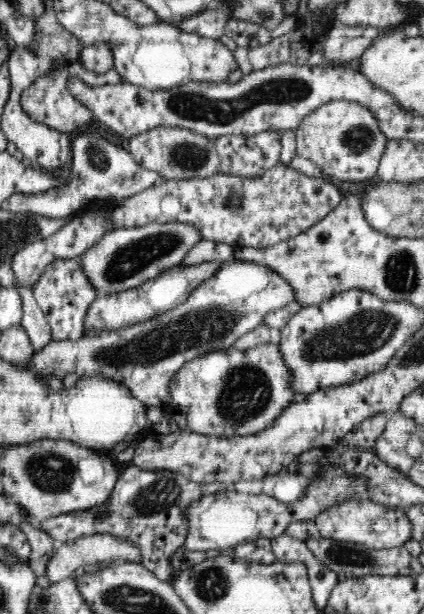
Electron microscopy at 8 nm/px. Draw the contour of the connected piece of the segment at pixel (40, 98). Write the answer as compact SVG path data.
M81 58L72 65L63 65L63 68L54 69L48 75L37 79L33 86L27 88L21 94L22 108L26 114L29 114L34 120L41 122L42 126L55 128L61 133L72 133L74 130L82 132L82 128L78 126L89 122L93 116L89 112L86 105L79 101L68 91L67 83L73 78L80 79L88 87L100 87L101 85L116 85L122 81L120 75L117 74L116 68L112 68L108 73L96 75L84 69Z

